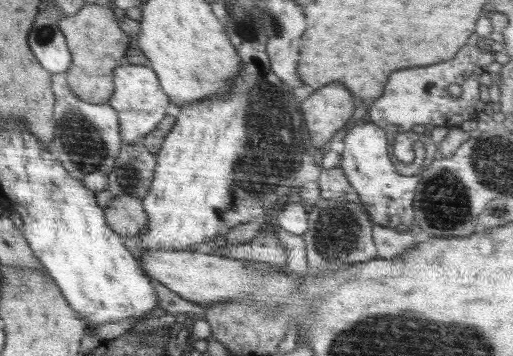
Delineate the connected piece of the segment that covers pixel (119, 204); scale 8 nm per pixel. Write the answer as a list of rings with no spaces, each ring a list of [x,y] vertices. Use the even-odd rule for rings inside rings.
[[[114,197],[104,209],[104,214],[107,215],[108,226],[123,238],[136,238],[147,232],[148,215],[139,198]]]

